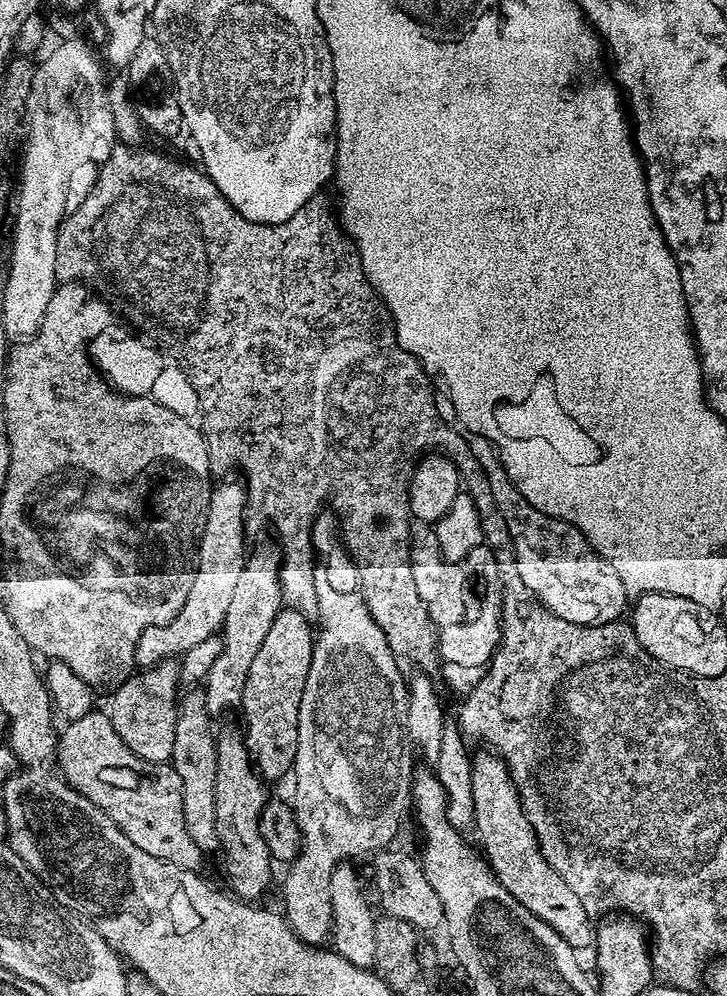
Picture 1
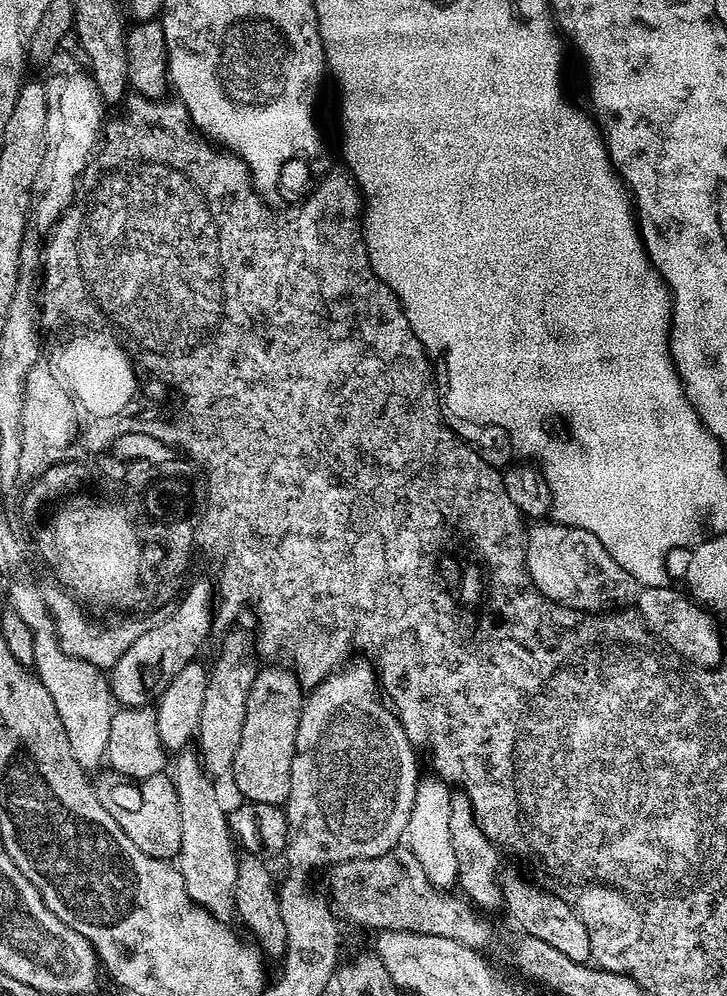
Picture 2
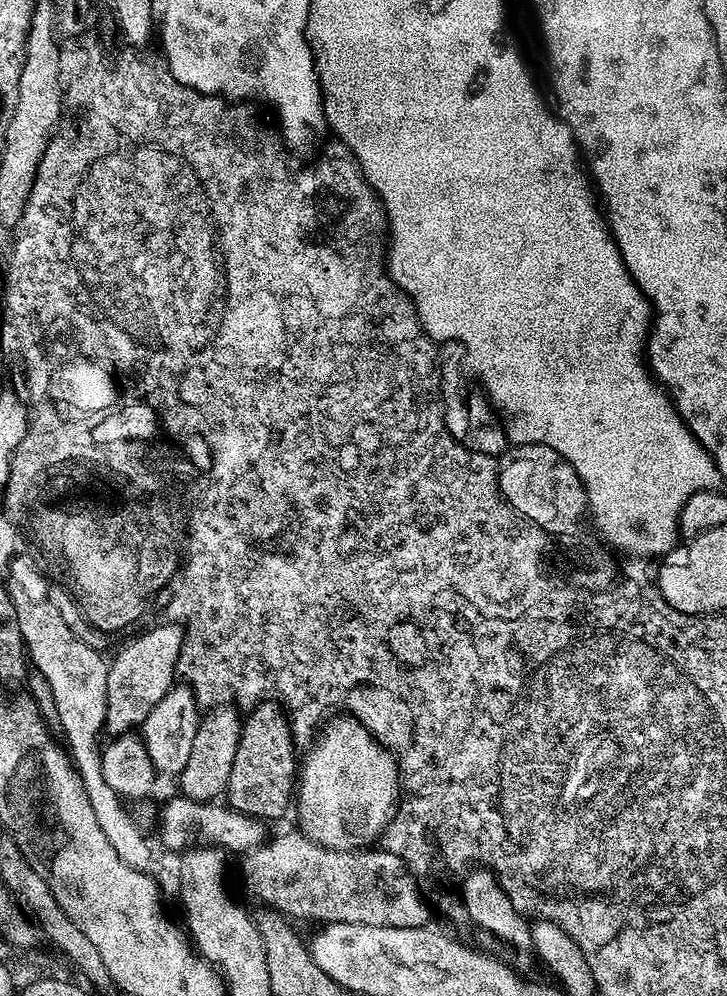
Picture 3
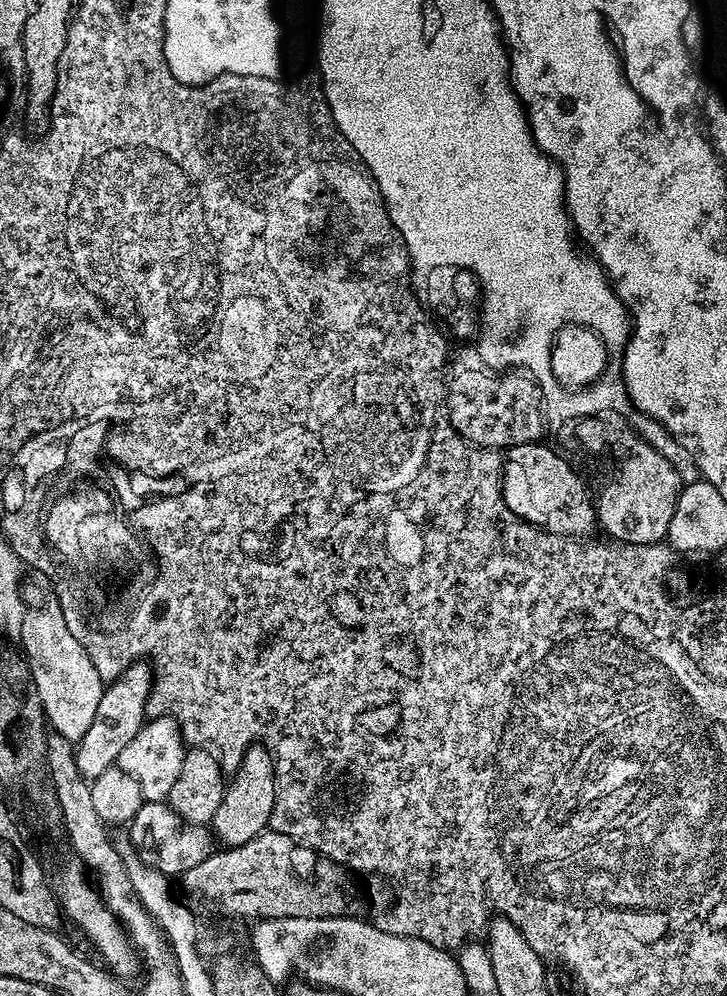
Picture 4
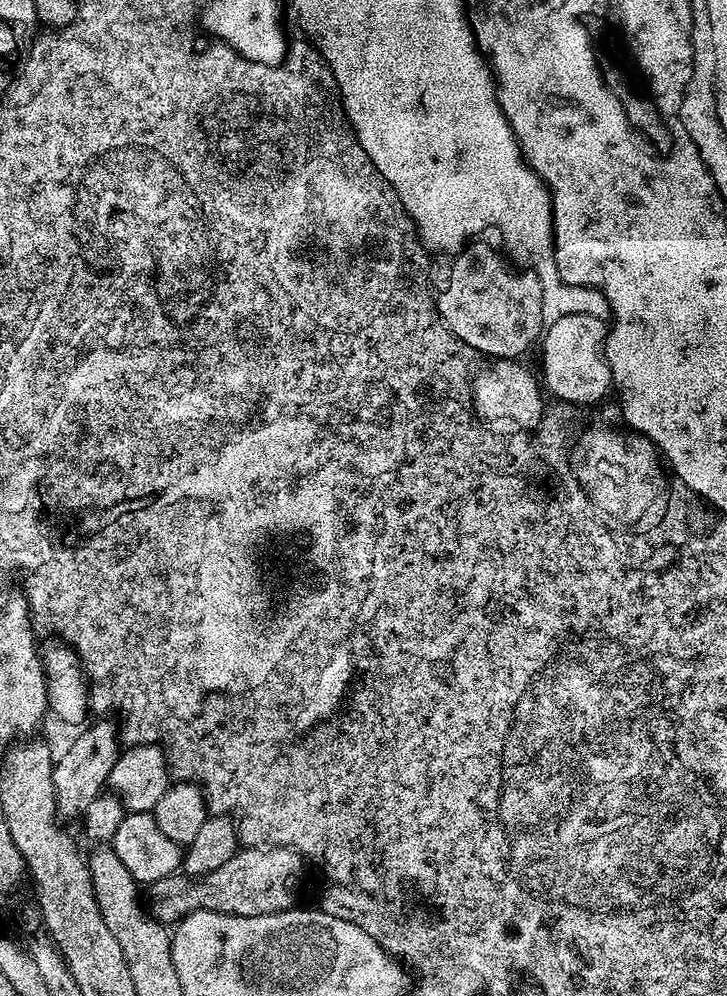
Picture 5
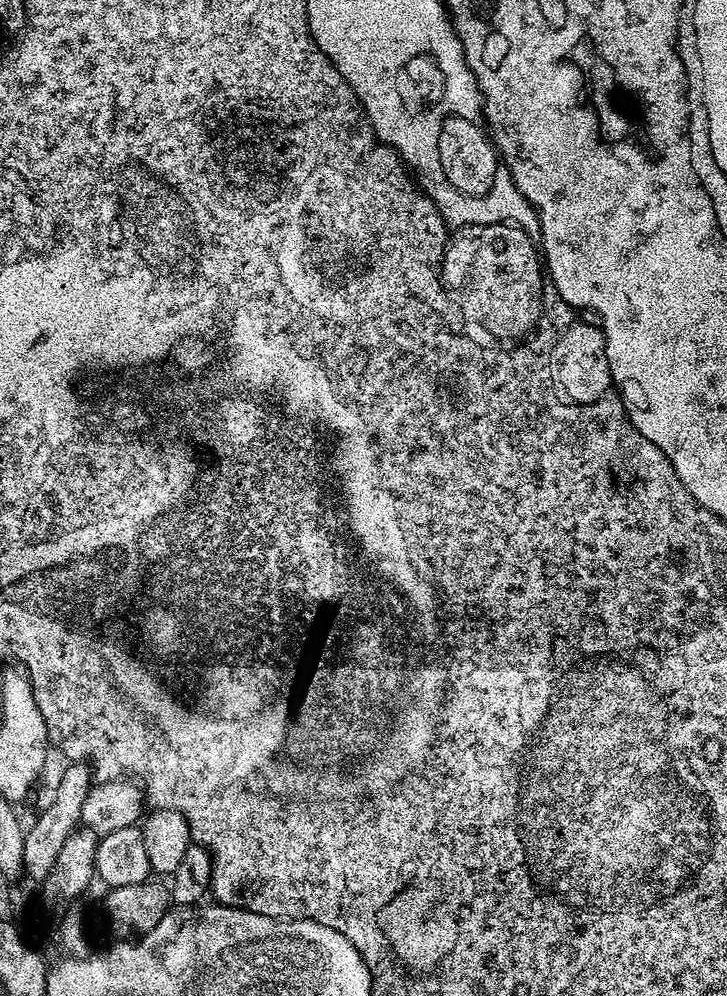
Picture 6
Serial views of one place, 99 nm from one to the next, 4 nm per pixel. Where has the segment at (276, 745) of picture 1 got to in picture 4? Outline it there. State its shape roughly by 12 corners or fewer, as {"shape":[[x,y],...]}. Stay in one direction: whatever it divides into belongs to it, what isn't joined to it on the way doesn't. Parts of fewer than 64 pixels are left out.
{"shape":[[249,744],[210,825],[223,847],[268,828],[276,761]]}

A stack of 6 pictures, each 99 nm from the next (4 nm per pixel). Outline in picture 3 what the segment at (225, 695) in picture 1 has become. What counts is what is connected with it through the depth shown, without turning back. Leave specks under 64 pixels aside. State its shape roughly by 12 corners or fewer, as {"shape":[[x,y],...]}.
{"shape":[[235,703],[201,715],[179,791],[212,802],[228,791],[242,716]]}

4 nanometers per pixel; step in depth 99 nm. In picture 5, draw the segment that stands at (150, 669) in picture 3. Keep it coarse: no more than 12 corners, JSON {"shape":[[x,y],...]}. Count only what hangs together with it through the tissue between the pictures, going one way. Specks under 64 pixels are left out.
{"shape":[[115,719],[81,731],[53,763],[56,811],[65,821],[105,791],[122,751]]}

